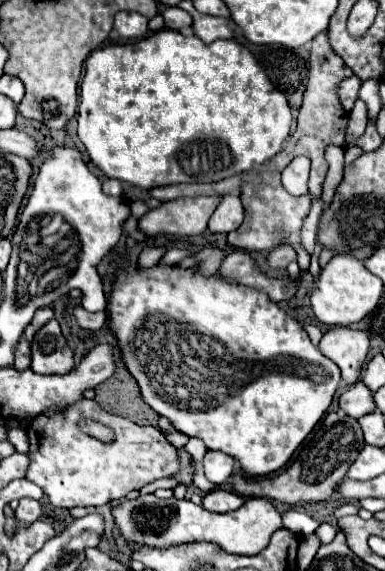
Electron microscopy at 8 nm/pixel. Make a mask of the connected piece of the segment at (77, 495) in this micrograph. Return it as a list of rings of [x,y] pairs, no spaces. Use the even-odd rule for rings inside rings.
[[[82,400],[78,406],[70,406],[64,412],[58,412],[54,416],[36,416],[28,424],[28,442],[30,442],[30,470],[26,478],[34,484],[38,484],[48,500],[54,506],[60,508],[72,508],[72,506],[102,506],[112,500],[124,498],[130,490],[142,488],[144,484],[156,480],[156,478],[168,478],[174,472],[178,472],[178,460],[176,460],[176,450],[170,446],[164,438],[164,434],[154,428],[154,426],[138,426],[130,422],[128,418],[108,414],[96,400]],[[80,420],[96,420],[110,428],[114,432],[114,442],[104,442],[94,436],[88,436],[80,430]]]

